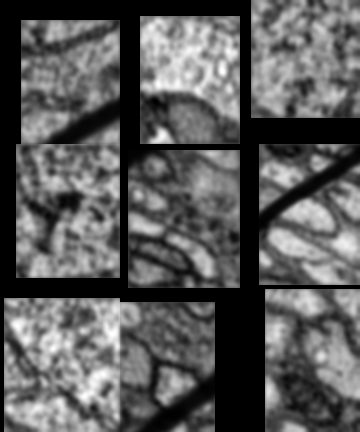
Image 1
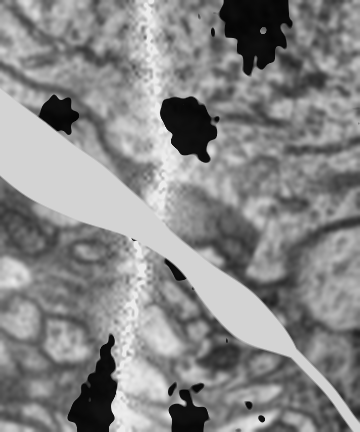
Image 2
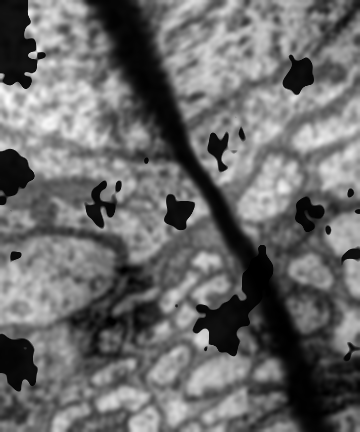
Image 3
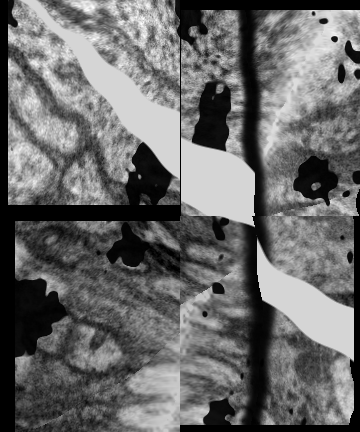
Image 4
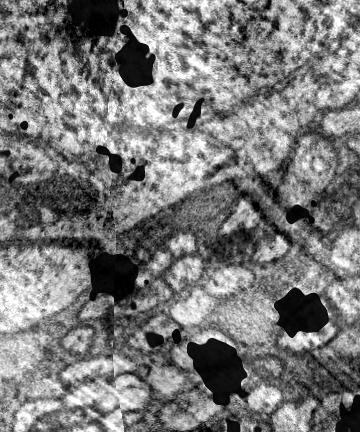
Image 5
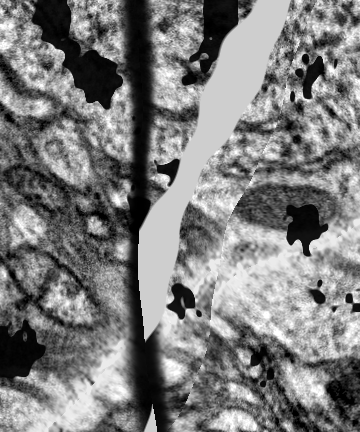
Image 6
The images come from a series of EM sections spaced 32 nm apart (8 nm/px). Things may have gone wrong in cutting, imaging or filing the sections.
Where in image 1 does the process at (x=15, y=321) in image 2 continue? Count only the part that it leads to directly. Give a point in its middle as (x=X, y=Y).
(x=132, y=366)

